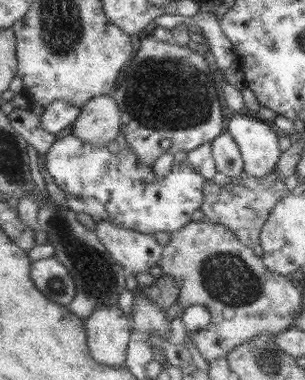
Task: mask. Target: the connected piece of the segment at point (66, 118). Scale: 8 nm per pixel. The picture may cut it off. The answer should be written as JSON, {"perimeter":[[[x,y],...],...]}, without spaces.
{"perimeter":[[[63,100],[50,103],[49,107],[40,110],[41,127],[58,136],[68,132],[73,122],[83,113],[83,109]]]}

